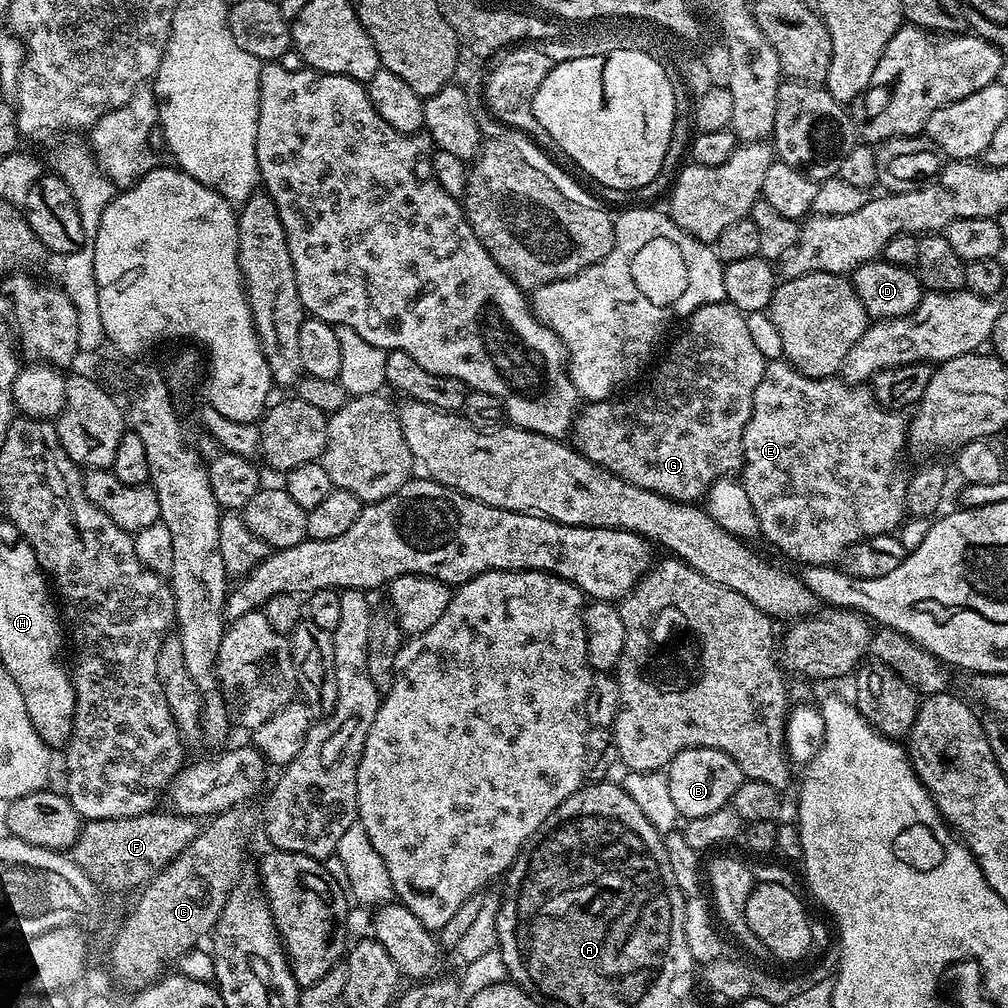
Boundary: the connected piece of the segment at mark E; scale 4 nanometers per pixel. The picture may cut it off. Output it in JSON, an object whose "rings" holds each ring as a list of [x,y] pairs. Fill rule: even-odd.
{"rings":[[[783,358],[765,363],[762,382],[758,382],[758,390],[754,390],[752,395],[750,422],[744,431],[744,466],[742,469],[742,483],[760,523],[759,535],[763,539],[768,539],[782,555],[789,556],[792,560],[801,560],[801,565],[826,564],[832,566],[858,541],[867,540],[870,536],[887,536],[895,533],[906,519],[906,492],[910,477],[908,472],[904,473],[904,468],[900,465],[900,455],[905,455],[908,443],[908,425],[905,417],[900,416],[903,415],[899,411],[881,406],[874,398],[871,387],[850,384],[840,378],[819,380],[802,374]]]}

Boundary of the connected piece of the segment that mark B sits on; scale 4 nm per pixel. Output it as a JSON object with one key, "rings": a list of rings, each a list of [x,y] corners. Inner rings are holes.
{"rings":[[[703,746],[682,750],[668,765],[666,771],[674,806],[678,806],[680,814],[687,816],[689,820],[714,814],[714,810],[725,807],[738,790],[738,786],[746,779],[732,756],[727,756],[717,748]]]}

